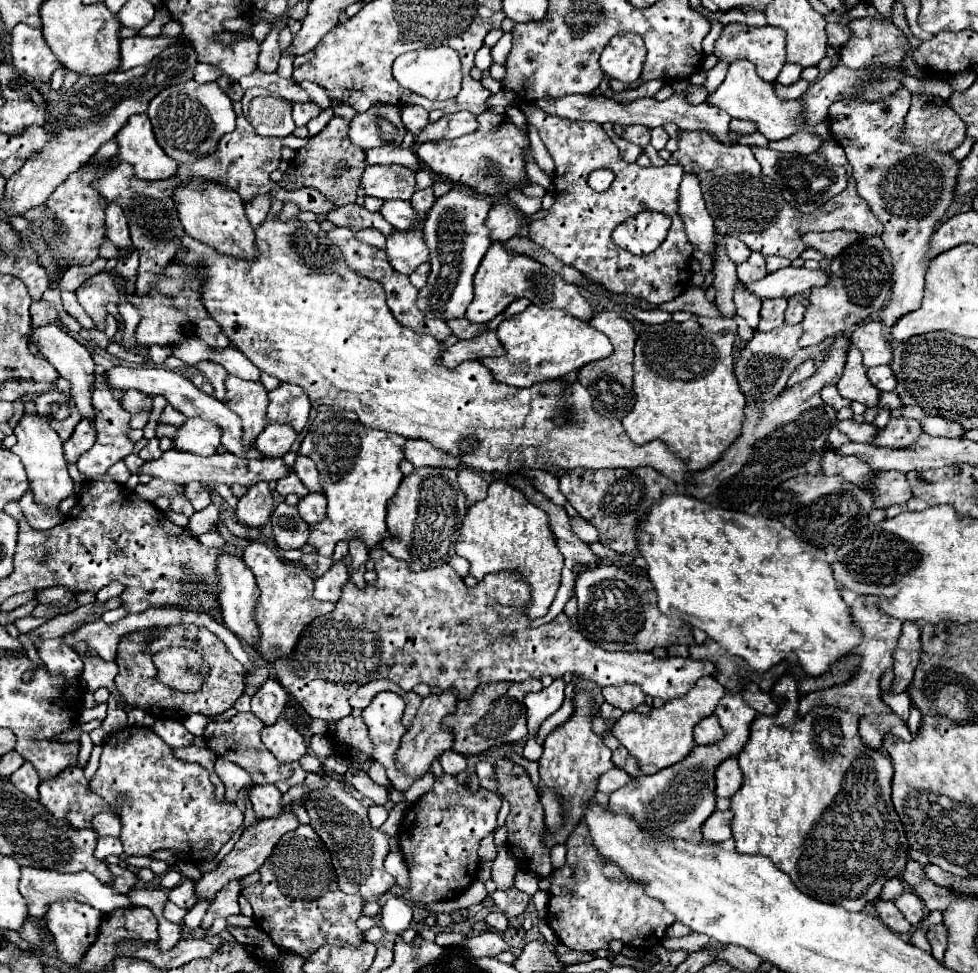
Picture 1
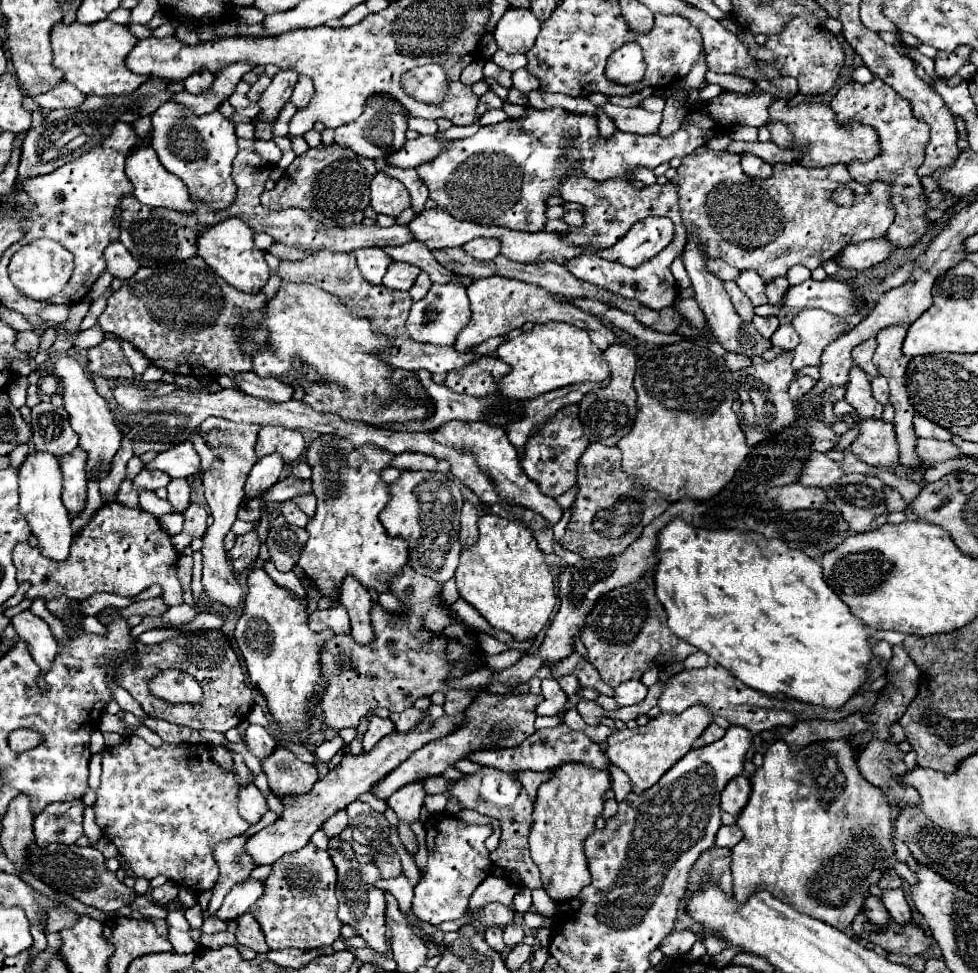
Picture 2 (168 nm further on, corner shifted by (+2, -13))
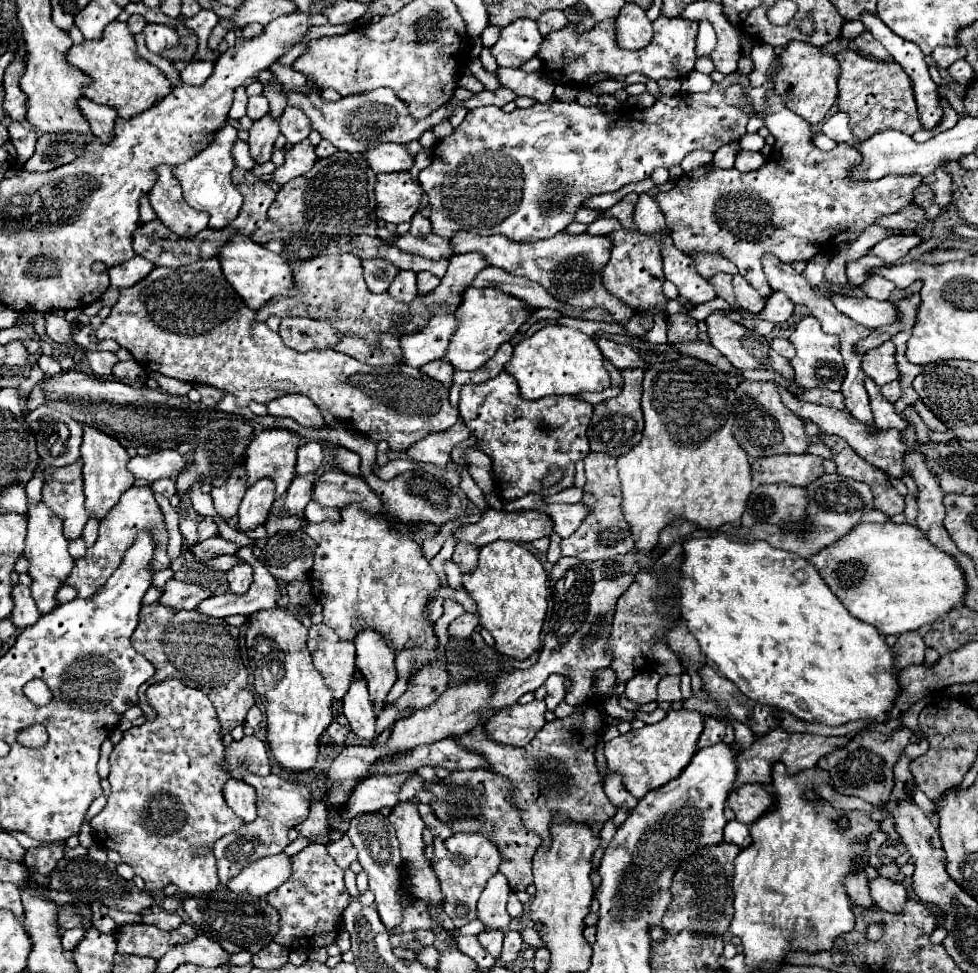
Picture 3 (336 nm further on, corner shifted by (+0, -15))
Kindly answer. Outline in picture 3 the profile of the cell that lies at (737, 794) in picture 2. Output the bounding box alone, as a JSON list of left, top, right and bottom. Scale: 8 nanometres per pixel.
[728,783,772,825]

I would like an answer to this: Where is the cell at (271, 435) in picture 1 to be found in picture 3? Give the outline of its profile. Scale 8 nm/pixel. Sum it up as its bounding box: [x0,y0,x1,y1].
[238,477,276,531]

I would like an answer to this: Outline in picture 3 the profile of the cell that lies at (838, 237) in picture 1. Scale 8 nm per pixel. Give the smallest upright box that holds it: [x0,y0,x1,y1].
[868,233,922,263]

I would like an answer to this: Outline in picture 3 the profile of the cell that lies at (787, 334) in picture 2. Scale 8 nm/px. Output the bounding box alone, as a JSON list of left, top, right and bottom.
[772,339,794,359]

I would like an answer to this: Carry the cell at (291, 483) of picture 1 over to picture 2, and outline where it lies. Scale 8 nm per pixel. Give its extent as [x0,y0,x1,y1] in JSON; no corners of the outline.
[294,495,316,517]

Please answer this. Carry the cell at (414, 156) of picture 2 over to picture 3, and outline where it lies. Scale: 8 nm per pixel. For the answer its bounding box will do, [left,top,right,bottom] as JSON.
[364,143,414,173]

